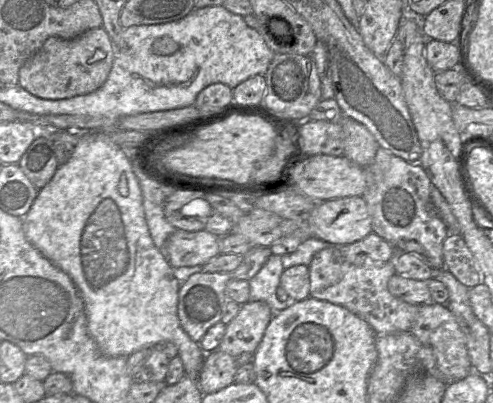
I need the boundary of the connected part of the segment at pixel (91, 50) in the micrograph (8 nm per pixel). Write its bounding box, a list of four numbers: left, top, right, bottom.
[18,27,114,100]

